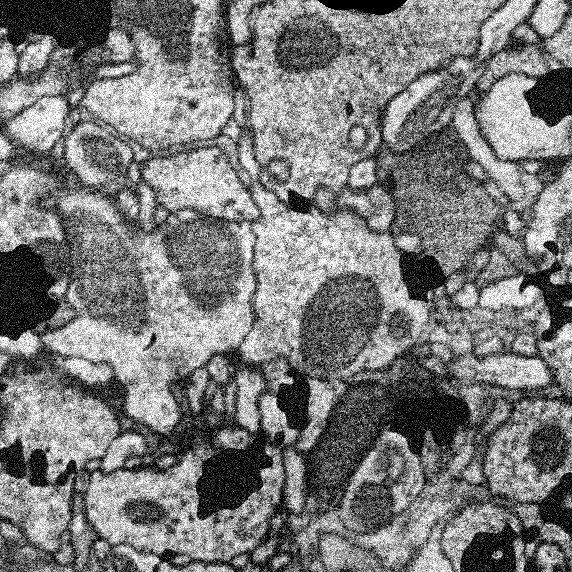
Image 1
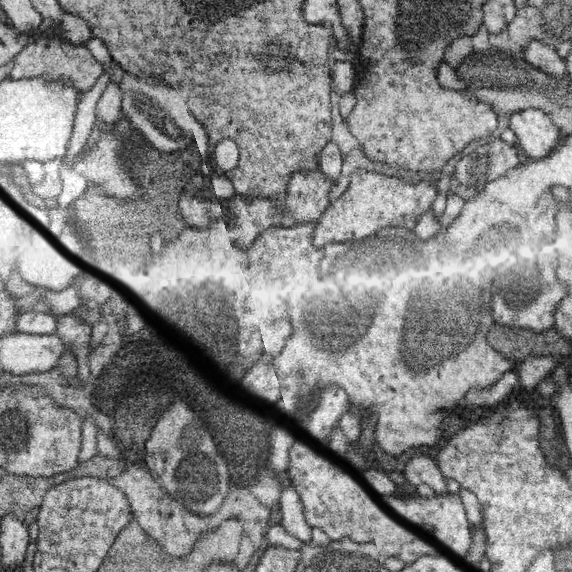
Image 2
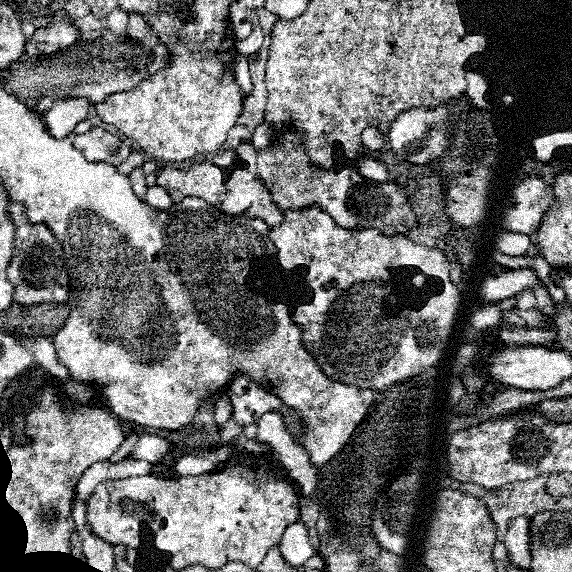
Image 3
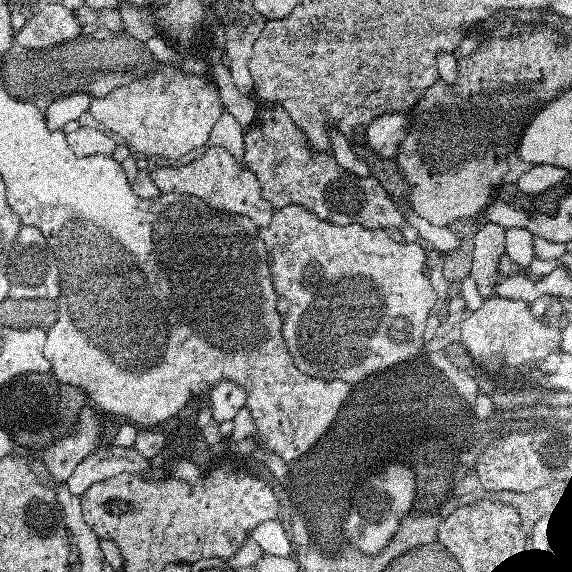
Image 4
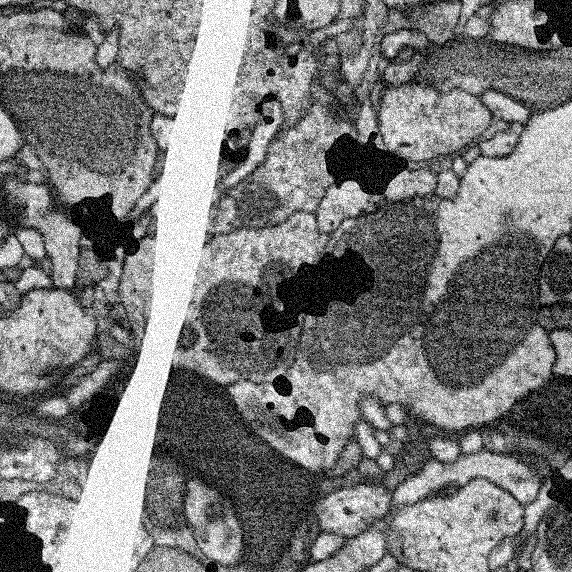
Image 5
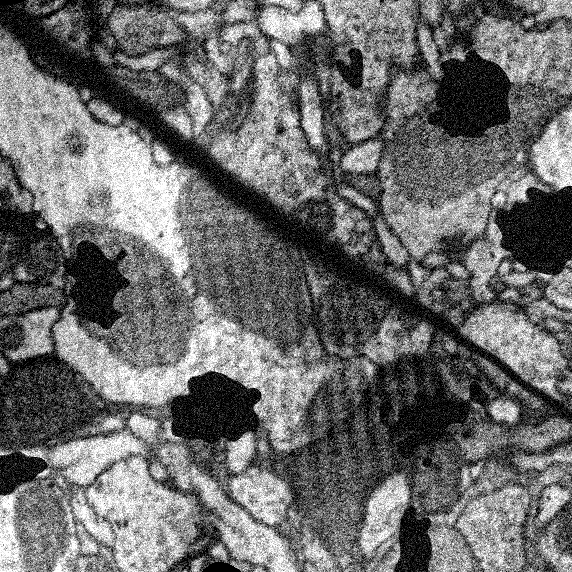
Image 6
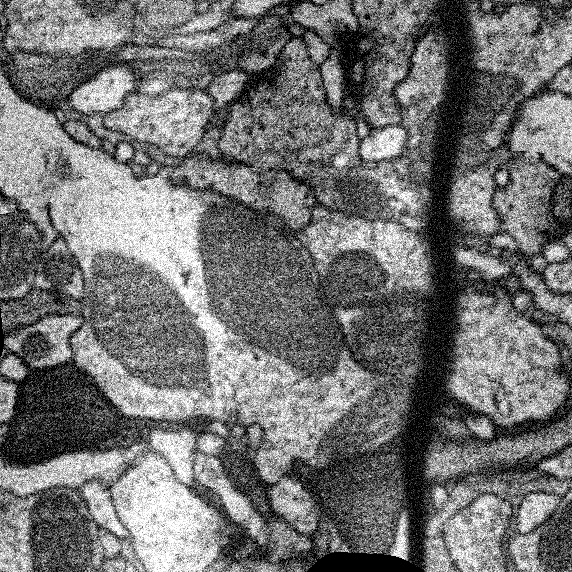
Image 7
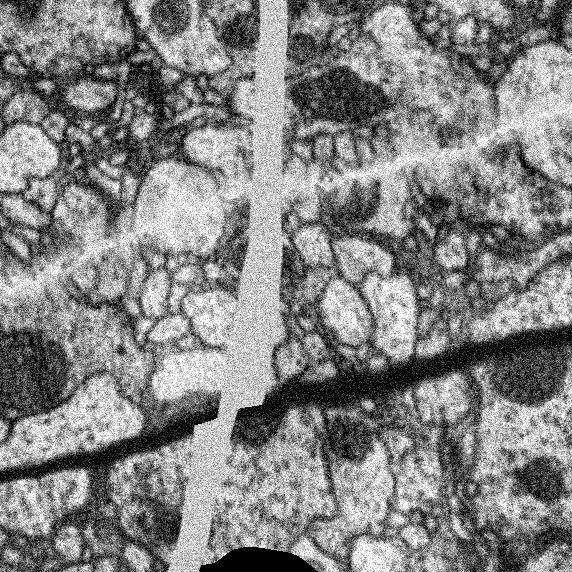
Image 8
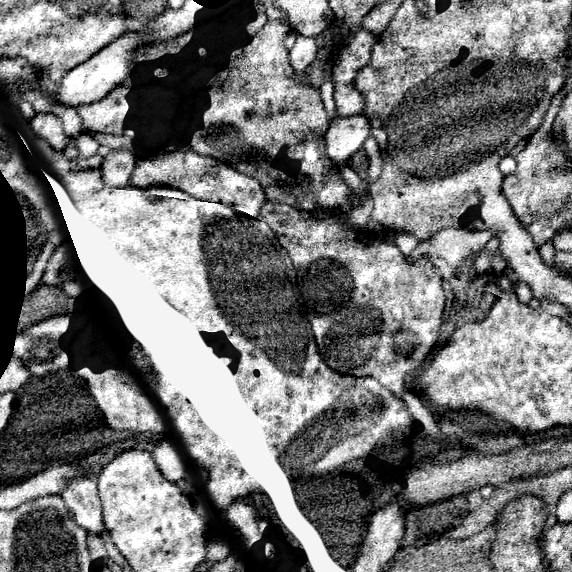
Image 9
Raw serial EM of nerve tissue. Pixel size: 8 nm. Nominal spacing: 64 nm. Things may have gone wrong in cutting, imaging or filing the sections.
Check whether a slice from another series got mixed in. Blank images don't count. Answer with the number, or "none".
8

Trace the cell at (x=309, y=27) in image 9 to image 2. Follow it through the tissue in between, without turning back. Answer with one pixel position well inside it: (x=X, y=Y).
(x=320, y=6)

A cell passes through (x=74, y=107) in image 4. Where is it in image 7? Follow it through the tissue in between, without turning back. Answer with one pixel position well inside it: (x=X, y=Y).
(x=104, y=93)

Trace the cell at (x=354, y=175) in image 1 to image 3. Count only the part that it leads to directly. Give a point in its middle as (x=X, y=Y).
(x=370, y=169)

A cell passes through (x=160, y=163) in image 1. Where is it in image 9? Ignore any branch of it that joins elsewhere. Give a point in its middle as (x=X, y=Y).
(x=214, y=183)

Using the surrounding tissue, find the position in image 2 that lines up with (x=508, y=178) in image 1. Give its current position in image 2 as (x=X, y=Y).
(x=60, y=176)

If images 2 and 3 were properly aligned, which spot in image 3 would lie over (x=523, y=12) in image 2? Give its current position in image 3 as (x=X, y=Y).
(x=71, y=0)

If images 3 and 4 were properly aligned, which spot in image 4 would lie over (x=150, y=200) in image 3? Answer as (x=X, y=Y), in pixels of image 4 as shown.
(x=141, y=198)

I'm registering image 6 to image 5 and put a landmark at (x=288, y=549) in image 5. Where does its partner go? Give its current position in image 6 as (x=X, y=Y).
(x=315, y=532)

